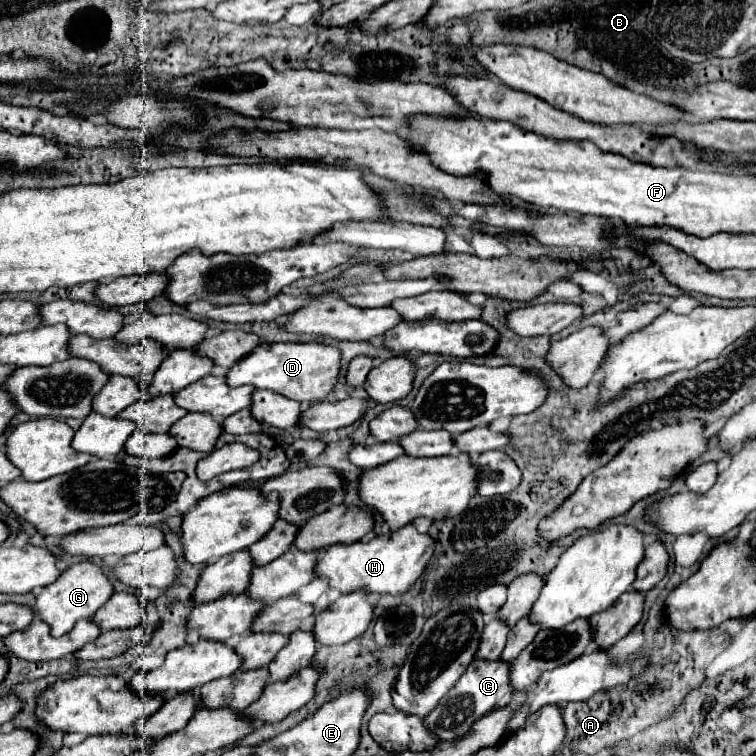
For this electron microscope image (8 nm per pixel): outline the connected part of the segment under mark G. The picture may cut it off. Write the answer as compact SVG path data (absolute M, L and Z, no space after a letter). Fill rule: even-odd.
M78 562L74 566L70 566L68 570L62 572L62 576L52 582L50 586L44 586L42 592L36 596L36 606L34 610L38 612L38 616L42 620L46 620L52 628L52 636L62 636L66 632L72 630L72 626L80 620L80 618L92 618L94 612L104 606L104 602L108 602L110 594L114 592L112 582L108 580L108 576L104 574L104 570L90 562Z

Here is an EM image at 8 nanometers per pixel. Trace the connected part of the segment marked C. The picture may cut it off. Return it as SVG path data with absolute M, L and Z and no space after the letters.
M476 658L468 666L468 670L462 674L460 682L454 684L448 690L448 694L442 698L442 702L438 702L438 706L432 710L432 714L424 718L426 726L430 726L430 730L434 730L440 736L440 740L458 738L466 734L478 718L486 716L488 712L496 708L506 706L512 698L512 692L514 690L510 686L510 664L508 662Z

